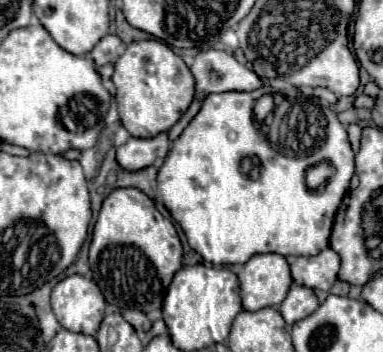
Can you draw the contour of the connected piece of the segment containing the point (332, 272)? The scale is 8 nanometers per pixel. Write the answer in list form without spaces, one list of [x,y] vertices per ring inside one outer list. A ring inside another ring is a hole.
[[[331,247],[313,257],[293,257],[289,259],[289,263],[295,283],[321,291],[331,289],[339,271],[339,257]]]

